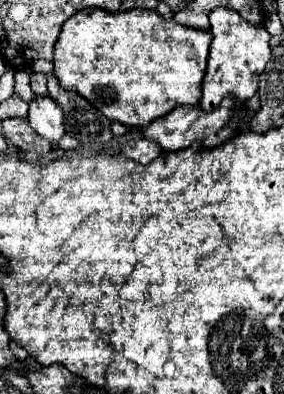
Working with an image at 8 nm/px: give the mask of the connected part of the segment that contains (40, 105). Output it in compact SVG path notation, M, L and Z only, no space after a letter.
M43 97L43 99L29 103L27 121L29 121L29 127L35 129L35 133L47 141L57 143L65 135L63 113L49 97Z

